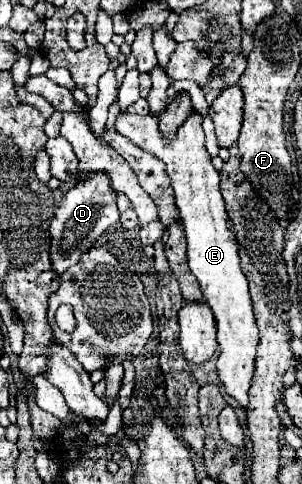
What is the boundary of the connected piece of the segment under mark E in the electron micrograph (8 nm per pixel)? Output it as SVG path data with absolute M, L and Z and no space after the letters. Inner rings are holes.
M197 113L189 115L189 119L177 129L175 137L169 139L159 130L158 119L146 116L148 117L119 114L115 129L127 139L131 139L139 149L153 153L165 163L165 173L171 179L179 217L187 233L189 269L197 277L203 297L207 299L217 321L217 341L221 349L217 359L217 373L221 383L225 385L225 391L233 399L237 399L247 411L249 387L255 373L259 329L253 317L249 285L239 265L237 247L231 239L231 231L227 229L227 213L223 209L225 201L219 187L219 171L211 165L211 157L205 149L201 117Z

